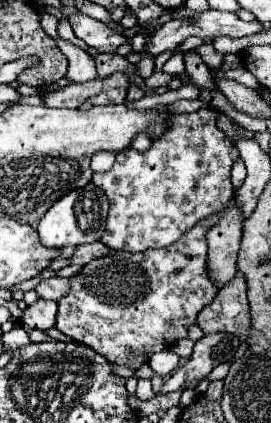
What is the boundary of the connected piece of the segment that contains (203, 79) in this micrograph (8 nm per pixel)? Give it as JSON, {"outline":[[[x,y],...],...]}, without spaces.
{"outline":[[[187,52],[187,54],[185,54],[185,70],[187,70],[191,82],[193,82],[197,88],[207,90],[207,92],[217,90],[215,80],[211,78],[211,72],[209,72],[207,64],[203,64],[203,60],[199,58],[197,52]]]}

